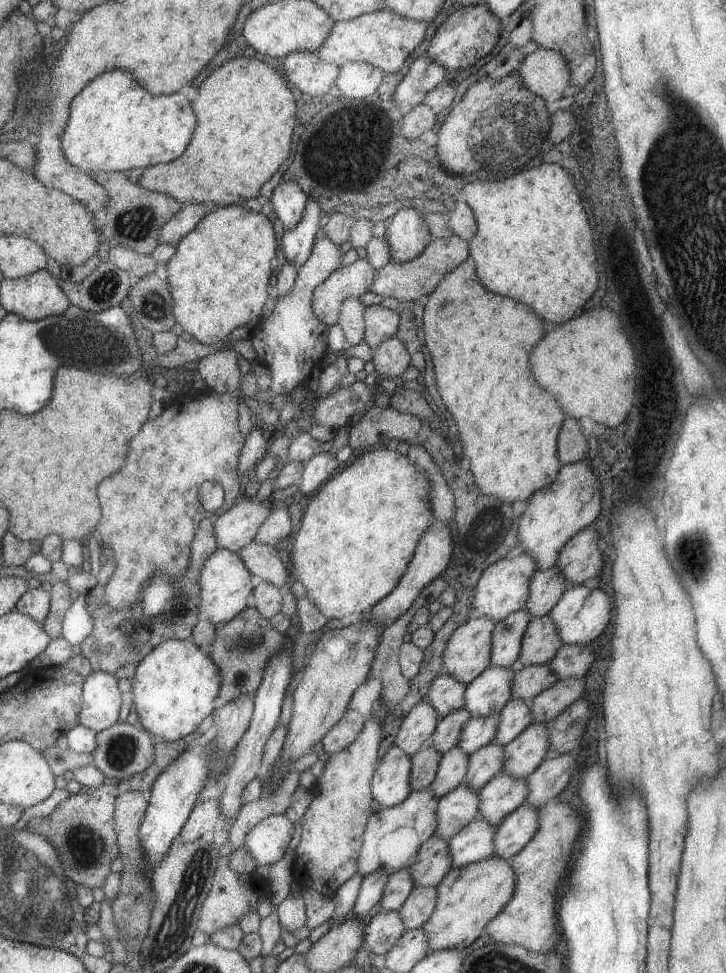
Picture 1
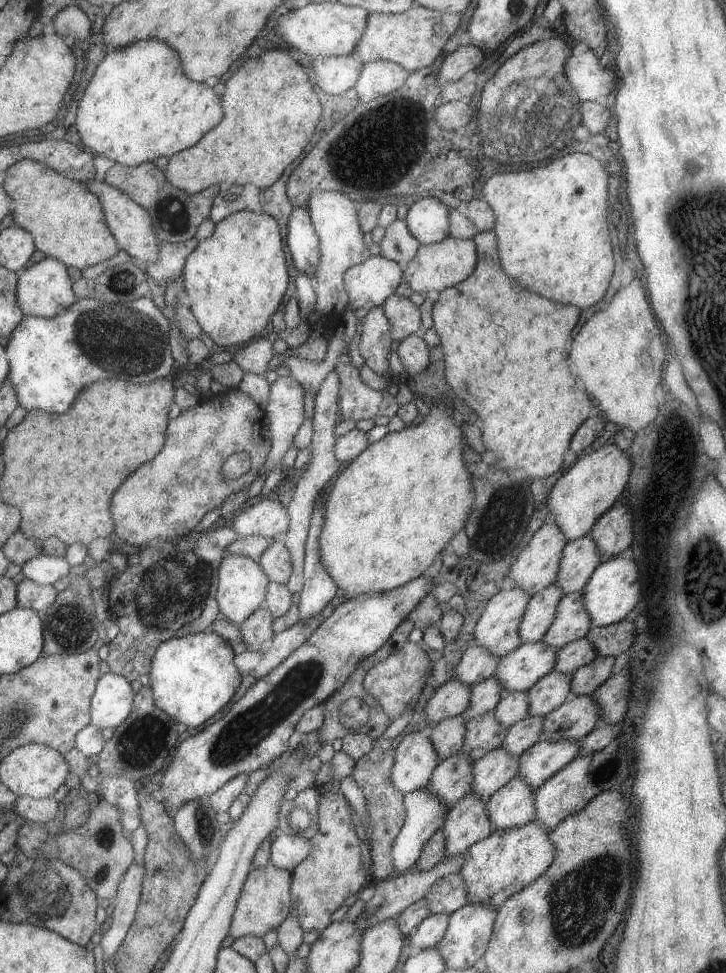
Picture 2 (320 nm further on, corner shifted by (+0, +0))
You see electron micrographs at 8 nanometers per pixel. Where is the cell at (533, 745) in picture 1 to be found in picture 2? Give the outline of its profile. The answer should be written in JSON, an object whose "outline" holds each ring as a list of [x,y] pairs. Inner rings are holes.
{"outline":[[[572,696],[544,717],[539,741],[575,741],[596,727],[599,706],[589,696]]]}

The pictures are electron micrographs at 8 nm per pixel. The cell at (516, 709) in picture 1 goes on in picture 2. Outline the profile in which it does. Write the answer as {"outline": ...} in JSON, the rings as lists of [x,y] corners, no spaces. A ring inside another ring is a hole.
{"outline":[[[551,670],[542,678],[539,678],[529,690],[527,690],[527,714],[528,716],[541,716],[556,710],[566,699],[570,698],[570,676]]]}

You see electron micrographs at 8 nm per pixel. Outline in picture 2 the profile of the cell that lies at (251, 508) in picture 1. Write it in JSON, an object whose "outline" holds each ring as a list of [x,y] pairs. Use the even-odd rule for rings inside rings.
{"outline":[[[263,498],[257,504],[243,508],[233,519],[231,528],[241,538],[249,536],[278,538],[287,532],[289,516],[281,502]]]}

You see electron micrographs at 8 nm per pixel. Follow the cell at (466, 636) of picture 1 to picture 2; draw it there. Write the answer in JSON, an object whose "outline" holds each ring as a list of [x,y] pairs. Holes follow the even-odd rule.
{"outline":[[[517,587],[497,592],[483,608],[473,628],[477,646],[495,658],[506,656],[522,643],[518,629],[530,596]]]}

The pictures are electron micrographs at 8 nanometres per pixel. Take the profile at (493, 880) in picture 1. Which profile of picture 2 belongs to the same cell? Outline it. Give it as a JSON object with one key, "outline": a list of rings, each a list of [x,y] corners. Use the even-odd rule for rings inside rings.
{"outline":[[[530,821],[513,830],[495,830],[487,838],[475,842],[464,854],[459,876],[465,884],[467,900],[498,909],[509,896],[534,882],[553,861],[553,844],[539,822]]]}

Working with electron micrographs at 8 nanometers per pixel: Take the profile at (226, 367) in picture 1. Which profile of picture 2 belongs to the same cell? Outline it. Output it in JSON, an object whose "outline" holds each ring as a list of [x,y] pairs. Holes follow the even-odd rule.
{"outline":[[[264,334],[253,342],[249,342],[247,346],[238,348],[231,354],[231,361],[235,362],[243,373],[252,373],[263,375],[267,362],[274,357],[272,343],[269,342]]]}

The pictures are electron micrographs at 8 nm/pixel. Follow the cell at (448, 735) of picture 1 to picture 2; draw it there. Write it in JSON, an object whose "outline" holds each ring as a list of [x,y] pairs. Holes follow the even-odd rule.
{"outline":[[[493,675],[484,682],[473,685],[469,692],[469,704],[460,715],[463,722],[467,724],[471,718],[492,712],[504,693]]]}

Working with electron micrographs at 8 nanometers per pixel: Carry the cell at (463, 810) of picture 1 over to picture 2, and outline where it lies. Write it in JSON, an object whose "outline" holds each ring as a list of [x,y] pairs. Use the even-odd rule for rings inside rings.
{"outline":[[[497,748],[487,752],[483,758],[472,762],[471,791],[481,800],[490,798],[490,795],[504,786],[517,775],[517,758]]]}

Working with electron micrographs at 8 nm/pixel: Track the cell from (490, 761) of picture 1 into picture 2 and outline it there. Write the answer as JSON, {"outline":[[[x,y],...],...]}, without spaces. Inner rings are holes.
{"outline":[[[528,716],[515,722],[505,732],[499,748],[509,752],[511,756],[519,756],[521,752],[528,750],[539,741],[543,720],[541,716]]]}

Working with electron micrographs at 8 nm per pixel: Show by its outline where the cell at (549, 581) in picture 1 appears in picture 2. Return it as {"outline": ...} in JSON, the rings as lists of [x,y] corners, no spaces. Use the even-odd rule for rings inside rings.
{"outline":[[[589,533],[577,540],[566,542],[561,550],[555,586],[564,595],[582,591],[589,576],[602,561],[603,557],[597,554]]]}

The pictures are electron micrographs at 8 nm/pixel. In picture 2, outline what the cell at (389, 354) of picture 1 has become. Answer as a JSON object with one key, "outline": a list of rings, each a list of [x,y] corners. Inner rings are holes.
{"outline":[[[420,333],[411,334],[399,341],[397,356],[403,365],[404,372],[414,378],[425,370],[429,364],[429,350]]]}

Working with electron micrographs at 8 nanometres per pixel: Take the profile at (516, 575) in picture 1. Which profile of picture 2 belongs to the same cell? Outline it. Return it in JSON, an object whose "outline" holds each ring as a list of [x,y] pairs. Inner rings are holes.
{"outline":[[[554,522],[544,523],[509,566],[507,577],[527,596],[541,592],[554,584],[565,544],[561,530],[557,530]]]}

